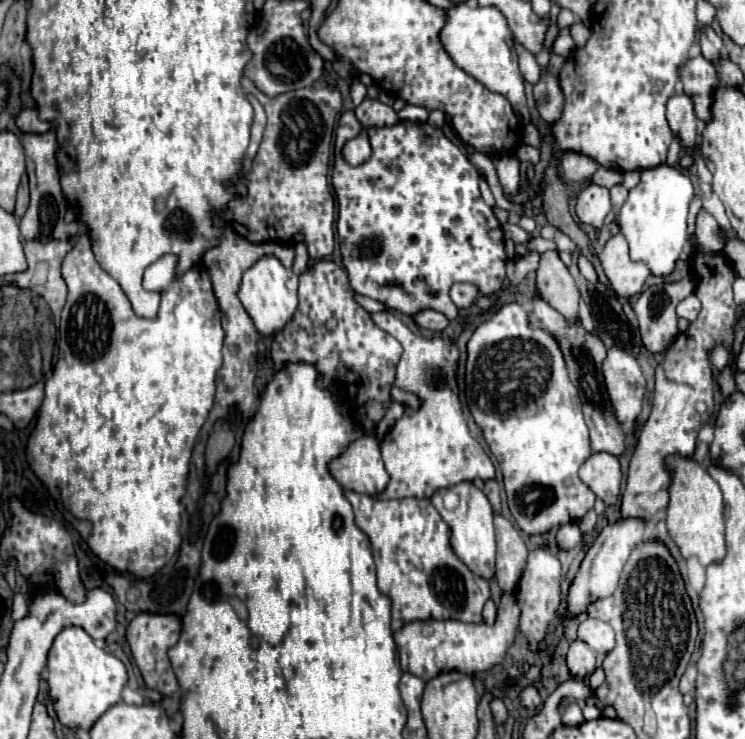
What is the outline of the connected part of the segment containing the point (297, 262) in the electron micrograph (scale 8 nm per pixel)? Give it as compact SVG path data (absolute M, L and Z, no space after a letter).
M303 242L295 245L295 251L296 256L292 266L292 271L299 276L308 269L309 255L307 253L307 246Z

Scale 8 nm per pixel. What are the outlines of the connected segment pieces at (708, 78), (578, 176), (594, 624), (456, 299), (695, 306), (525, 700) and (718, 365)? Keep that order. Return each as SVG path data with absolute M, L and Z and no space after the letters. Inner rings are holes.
M703 55L691 57L681 65L679 79L683 83L685 95L689 95L695 105L695 115L703 121L709 121L713 89L719 85L715 67Z
M565 151L561 155L561 171L567 181L589 179L597 171L597 167L599 167L599 163L587 155L581 155L575 151Z
M587 617L579 623L579 639L585 641L597 653L609 653L615 645L615 633L609 623Z
M455 283L449 291L451 301L457 305L457 309L467 309L473 305L473 301L477 299L477 287L469 285L469 283Z
M695 295L683 299L677 305L677 315L683 317L683 319L687 319L687 321L695 321L697 315L699 315L699 311L701 311L701 303L699 303L699 299Z
M533 685L521 689L521 693L519 693L519 701L521 701L521 705L527 707L527 709L537 709L537 707L541 705L539 691L537 691Z
M715 345L715 349L711 351L711 363L713 363L713 367L717 369L717 371L721 371L721 369L725 369L729 365L729 351L727 351L727 347L725 345Z

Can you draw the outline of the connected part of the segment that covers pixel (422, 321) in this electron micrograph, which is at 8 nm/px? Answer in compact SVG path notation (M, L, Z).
M423 309L419 313L413 315L413 321L423 327L423 329L429 329L429 331L435 331L435 333L441 333L445 327L447 327L447 317L443 313L437 313L433 309Z

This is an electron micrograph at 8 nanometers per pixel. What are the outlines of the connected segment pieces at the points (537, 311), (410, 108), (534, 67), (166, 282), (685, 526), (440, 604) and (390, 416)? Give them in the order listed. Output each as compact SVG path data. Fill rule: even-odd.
M535 295L531 299L531 327L539 327L547 333L551 333L557 341L559 347L563 351L565 363L567 363L567 371L569 371L569 379L571 383L579 389L579 399L583 403L583 417L585 423L589 427L589 435L591 435L591 449L593 451L607 451L611 455L621 455L625 449L625 433L621 431L621 427L615 421L615 413L605 389L605 381L603 381L603 373L601 373L601 363L607 355L607 349L603 345L603 341L585 331L585 327L581 325L581 319L575 323L569 323L557 309L551 309L551 305L547 305L547 301L541 295Z
M407 105L407 107L403 107L397 115L399 115L399 119L409 119L409 121L427 121L429 111L427 111L425 107L419 107L419 105Z
M515 43L515 51L517 51L519 69L521 69L523 77L525 77L531 85L535 85L535 83L539 81L539 77L541 77L541 67L537 65L535 55L533 55L533 53L527 53L527 49L523 49L523 45L519 45L519 43Z
M81 233L77 245L63 259L63 279L67 281L69 295L67 295L67 303L63 307L61 325L59 325L59 357L57 357L51 379L45 383L45 399L41 403L41 409L37 415L37 425L29 436L26 450L27 461L31 469L54 499L62 518L70 523L83 539L87 539L89 549L109 567L113 567L121 573L133 573L135 577L141 577L141 579L155 575L167 563L167 559L171 559L175 555L177 547L181 545L179 525L181 525L181 513L185 511L183 495L185 495L185 487L187 487L189 459L191 459L191 451L193 451L195 439L199 435L199 429L205 423L209 409L213 405L215 375L217 375L217 371L221 367L221 359L223 359L221 349L223 349L225 333L221 327L221 311L217 307L207 269L197 265L197 267L189 269L185 275L181 275L179 279L175 279L175 265L177 265L177 257L163 255L159 261L155 261L153 265L147 267L143 287L147 291L159 291L163 297L161 297L161 307L159 307L157 319L141 319L131 311L131 303L123 295L119 283L113 277L109 277L95 261L89 235Z
M667 457L667 469L671 469L671 489L667 507L667 531L677 543L685 559L695 557L699 563L709 565L725 557L725 521L723 521L723 497L717 481L701 467L693 457Z
M345 491L355 511L355 525L371 541L373 561L377 565L377 585L381 593L391 595L393 631L407 621L459 619L463 623L483 623L483 605L489 599L489 581L471 573L449 545L449 527L429 503L429 499L391 499L379 501L369 495Z
M397 402L391 403L387 413L377 424L376 437L382 441L389 431L389 429L395 424L395 422L401 418L405 410L405 405Z

